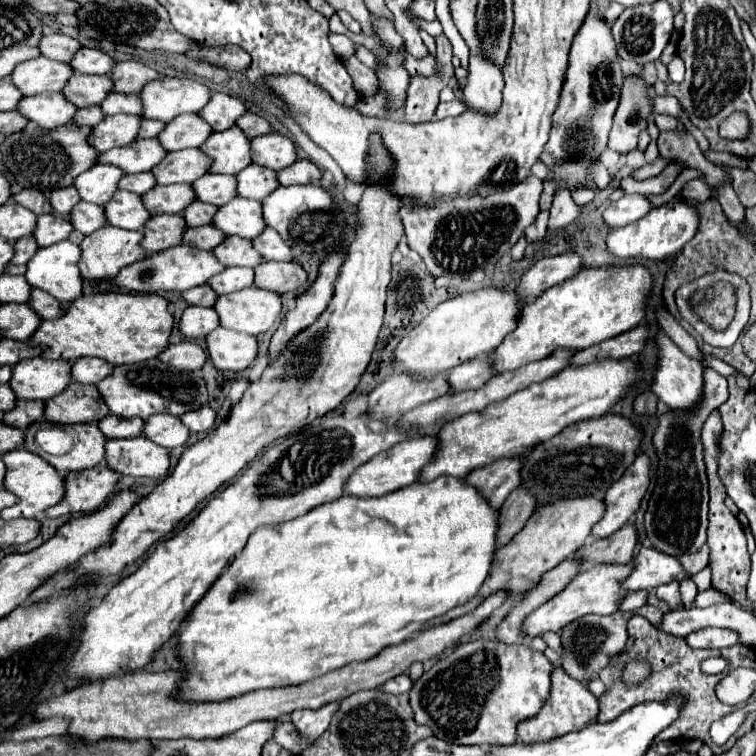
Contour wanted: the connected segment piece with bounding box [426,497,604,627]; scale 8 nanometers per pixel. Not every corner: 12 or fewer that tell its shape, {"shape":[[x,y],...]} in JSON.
{"shape":[[592,497],[542,507],[494,553],[474,601],[524,595],[584,545],[604,503]]}

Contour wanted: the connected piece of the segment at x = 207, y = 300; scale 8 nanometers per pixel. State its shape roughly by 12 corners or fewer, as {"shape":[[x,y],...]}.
{"shape":[[210,285],[192,287],[182,295],[190,305],[212,307],[218,295]]}

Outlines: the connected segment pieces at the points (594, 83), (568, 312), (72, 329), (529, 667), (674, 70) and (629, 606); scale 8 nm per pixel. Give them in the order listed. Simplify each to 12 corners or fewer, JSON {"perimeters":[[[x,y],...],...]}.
{"perimeters":[[[590,13],[572,43],[542,155],[562,183],[594,183],[624,73],[610,25]],[[642,265],[582,269],[522,305],[492,375],[644,319]],[[94,293],[32,337],[44,359],[158,357],[160,295]],[[468,641],[410,689],[414,721],[456,745],[516,743],[552,663]],[[678,55],[668,65],[670,79],[680,83],[684,79],[684,61]],[[646,591],[626,593],[622,611],[634,611],[646,603]]]}

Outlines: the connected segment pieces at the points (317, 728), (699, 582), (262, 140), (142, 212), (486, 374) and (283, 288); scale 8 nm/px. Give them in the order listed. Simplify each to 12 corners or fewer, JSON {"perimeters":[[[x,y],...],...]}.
{"perimeters":[[[340,701],[290,715],[304,739],[318,739]],[[710,567],[696,573],[692,581],[698,591],[710,587],[712,571]],[[274,131],[252,139],[252,161],[280,171],[296,163],[296,145]],[[116,191],[104,205],[108,223],[126,231],[144,229],[152,213],[140,195]],[[472,359],[448,371],[450,393],[478,389],[490,379],[490,361]],[[266,261],[256,287],[288,293],[308,281],[298,263]]]}

